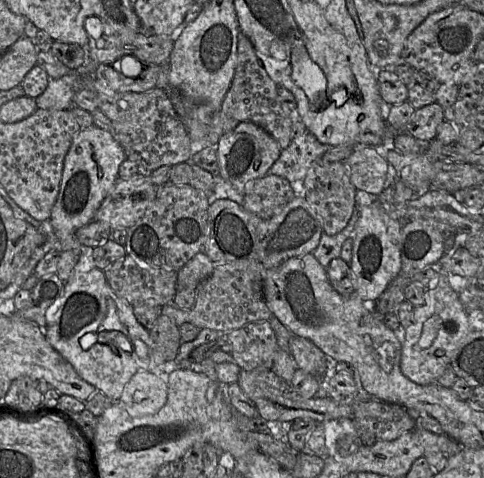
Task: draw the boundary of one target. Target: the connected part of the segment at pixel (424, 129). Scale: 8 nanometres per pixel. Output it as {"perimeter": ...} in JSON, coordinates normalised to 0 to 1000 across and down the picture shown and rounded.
{"perimeter":[[[897,213],[857,228],[837,264],[837,274],[866,295],[890,295],[899,291],[905,268],[917,251],[917,226]]]}

